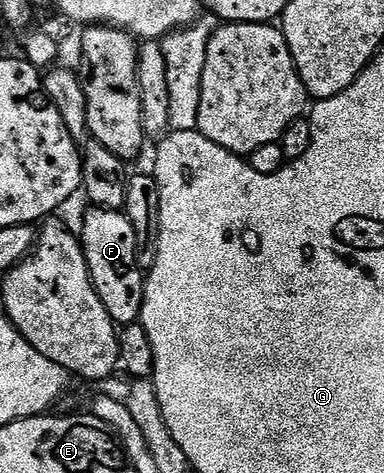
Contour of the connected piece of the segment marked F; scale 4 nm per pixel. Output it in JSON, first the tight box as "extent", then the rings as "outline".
{"extent":[81,207,145,326],"outline":[[[88,207],[83,216],[81,243],[85,262],[89,266],[89,278],[101,306],[109,310],[109,318],[117,326],[136,323],[143,309],[145,298],[145,274],[137,262],[137,234],[133,222],[129,222],[126,211],[109,210],[108,208]]]}

